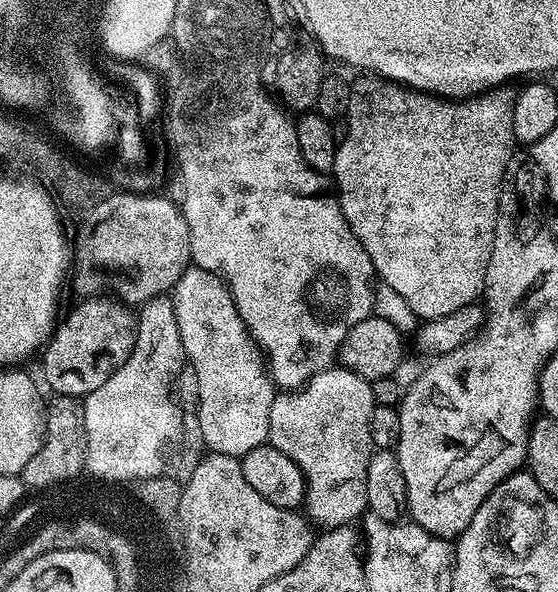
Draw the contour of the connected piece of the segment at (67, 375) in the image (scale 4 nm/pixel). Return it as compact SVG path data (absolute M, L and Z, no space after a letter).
M104 294L81 299L79 303L65 320L63 317L57 323L51 340L42 352L45 380L43 383L48 383L53 388L51 391L58 396L83 398L98 390L98 386L102 386L102 382L106 382L106 378L110 378L110 374L114 374L114 370L118 370L118 366L122 366L122 362L126 362L126 358L130 358L134 350L138 316L129 305Z

